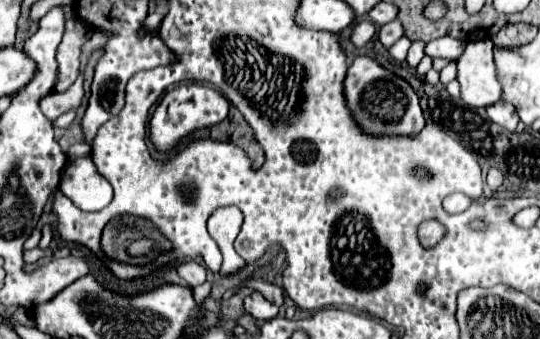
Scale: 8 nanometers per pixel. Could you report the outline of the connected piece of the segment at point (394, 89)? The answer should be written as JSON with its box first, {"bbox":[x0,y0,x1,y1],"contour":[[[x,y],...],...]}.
{"bbox":[345,55,425,135],"contour":[[[359,55],[353,59],[351,67],[347,69],[345,79],[345,95],[355,115],[355,121],[371,133],[387,133],[387,135],[415,135],[423,129],[425,119],[419,105],[419,97],[415,89],[393,71],[379,65],[373,57]]]}

